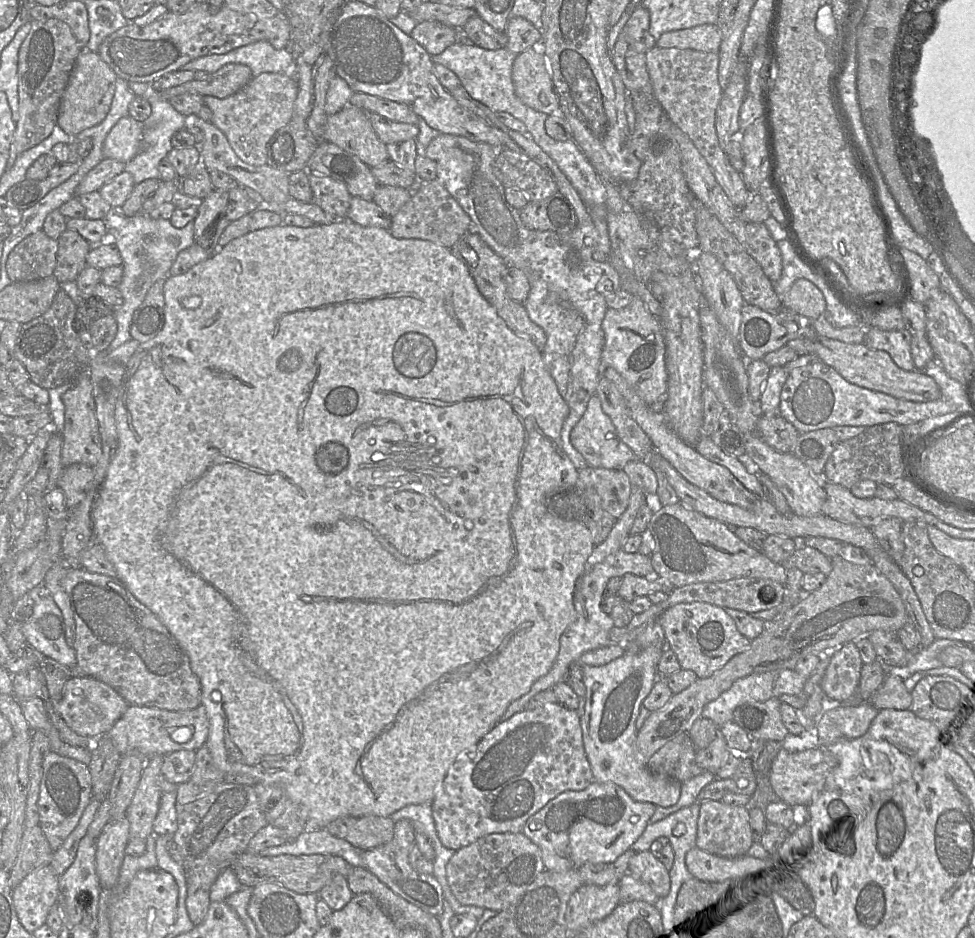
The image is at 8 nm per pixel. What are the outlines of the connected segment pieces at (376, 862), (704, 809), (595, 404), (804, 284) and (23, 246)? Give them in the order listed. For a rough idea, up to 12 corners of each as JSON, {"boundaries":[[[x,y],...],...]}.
{"boundaries":[[[412,823],[362,852],[362,866],[395,894],[440,917],[443,891],[409,862]],[[700,802],[697,848],[745,855],[748,807]],[[590,397],[570,441],[588,467],[621,470],[637,459],[600,398]],[[796,280],[781,297],[782,307],[807,321],[825,315],[819,288]],[[39,230],[6,261],[14,282],[53,275],[58,242]]]}

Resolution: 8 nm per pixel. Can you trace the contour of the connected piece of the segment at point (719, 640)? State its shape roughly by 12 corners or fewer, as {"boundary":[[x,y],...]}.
{"boundary":[[680,603],[659,617],[684,670],[710,677],[747,650],[722,607]]}

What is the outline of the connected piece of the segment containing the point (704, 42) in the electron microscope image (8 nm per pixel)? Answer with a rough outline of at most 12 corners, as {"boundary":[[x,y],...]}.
{"boundary":[[717,24],[663,33],[660,48],[718,52]]}

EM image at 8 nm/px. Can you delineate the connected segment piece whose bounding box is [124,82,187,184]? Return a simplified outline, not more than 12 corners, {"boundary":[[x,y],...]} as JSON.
{"boundary":[[128,82],[152,110],[143,122],[142,148],[124,170],[135,184],[160,179],[159,163],[171,138],[185,129],[151,83]]}

